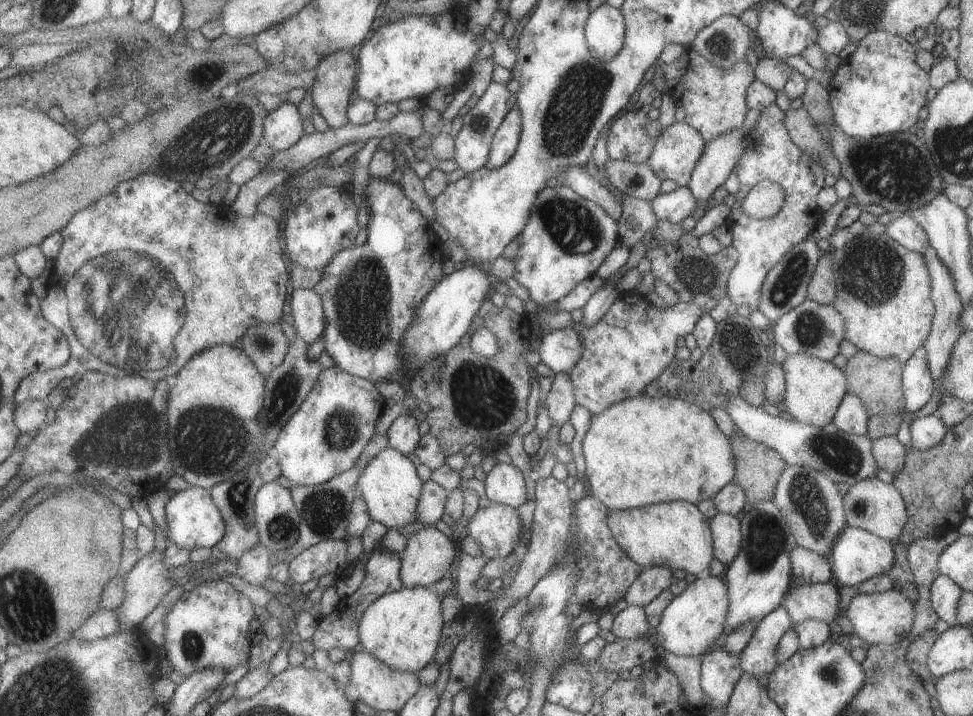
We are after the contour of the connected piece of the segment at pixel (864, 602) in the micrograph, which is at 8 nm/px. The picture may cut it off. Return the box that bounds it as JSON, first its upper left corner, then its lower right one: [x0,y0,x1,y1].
[847,589,916,644]

